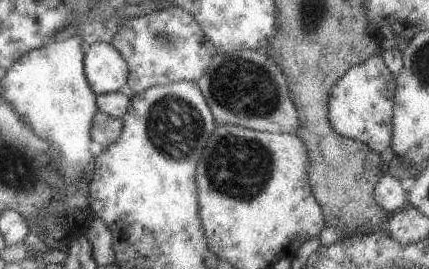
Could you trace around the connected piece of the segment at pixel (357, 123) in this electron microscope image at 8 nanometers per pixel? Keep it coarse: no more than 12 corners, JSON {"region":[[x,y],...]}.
{"region":[[382,56],[353,66],[327,102],[332,130],[391,146],[395,76]]}

